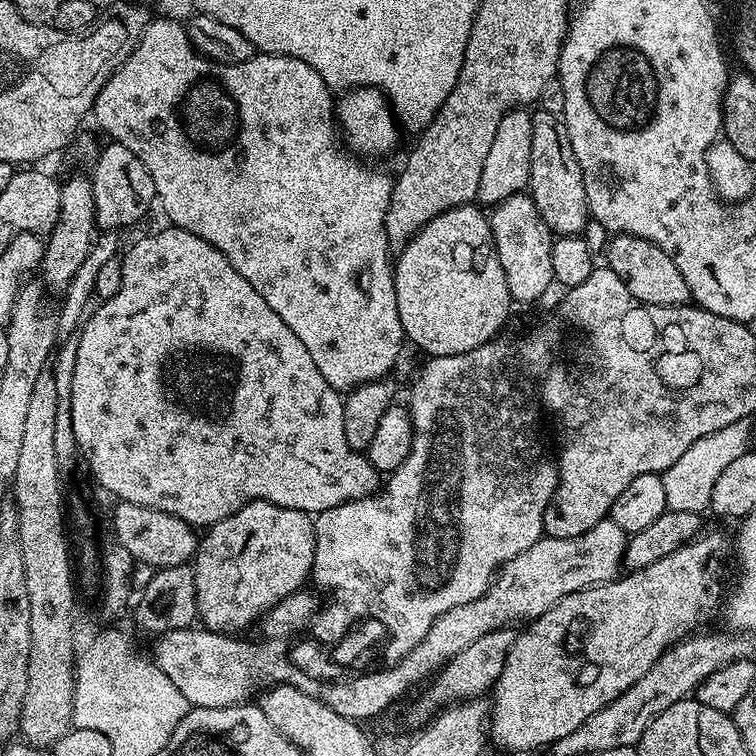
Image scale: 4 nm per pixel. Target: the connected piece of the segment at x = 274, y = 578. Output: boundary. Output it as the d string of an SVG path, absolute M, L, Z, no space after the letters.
M255 500L242 510L230 514L222 522L213 524L203 533L196 545L194 557L194 590L196 591L196 614L199 623L209 632L240 634L243 628L259 621L282 598L291 592L299 592L309 583L316 549L316 525L313 517L286 506Z

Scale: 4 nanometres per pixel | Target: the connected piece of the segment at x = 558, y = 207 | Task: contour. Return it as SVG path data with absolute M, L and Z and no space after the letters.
M532 112L534 134L530 138L530 178L527 191L532 197L542 222L556 236L578 236L590 224L586 202L586 182L582 178L582 166L574 158L574 146L570 146L570 134L563 119L552 112Z

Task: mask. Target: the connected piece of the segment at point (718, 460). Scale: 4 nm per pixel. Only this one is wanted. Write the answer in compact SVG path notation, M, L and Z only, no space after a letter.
M748 420L730 422L730 426L722 426L714 434L706 434L686 450L664 473L662 473L662 486L666 486L666 506L668 510L690 510L703 513L708 508L710 493L714 490L714 482L718 482L722 470L742 458L744 452L749 451Z

